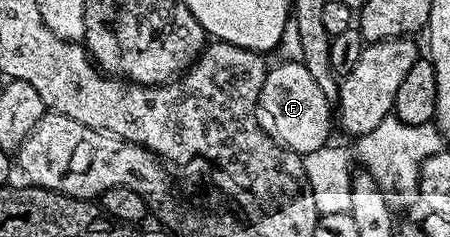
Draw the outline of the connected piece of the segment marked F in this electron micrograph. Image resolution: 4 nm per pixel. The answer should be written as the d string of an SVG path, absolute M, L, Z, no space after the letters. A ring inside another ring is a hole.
M281 60L280 65L273 64L266 75L266 83L262 83L260 92L259 112L262 114L262 121L265 126L270 127L271 136L275 137L280 144L292 149L298 154L313 153L325 148L329 144L328 136L334 127L334 109L328 103L326 96L318 87L317 80L310 75L301 62Z

